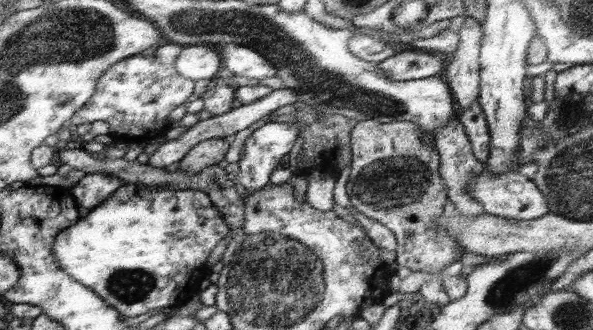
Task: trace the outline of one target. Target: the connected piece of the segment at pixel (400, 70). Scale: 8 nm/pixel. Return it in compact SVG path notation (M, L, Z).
M408 49L397 51L392 58L378 63L377 67L392 81L410 81L441 75L448 60L445 57Z

